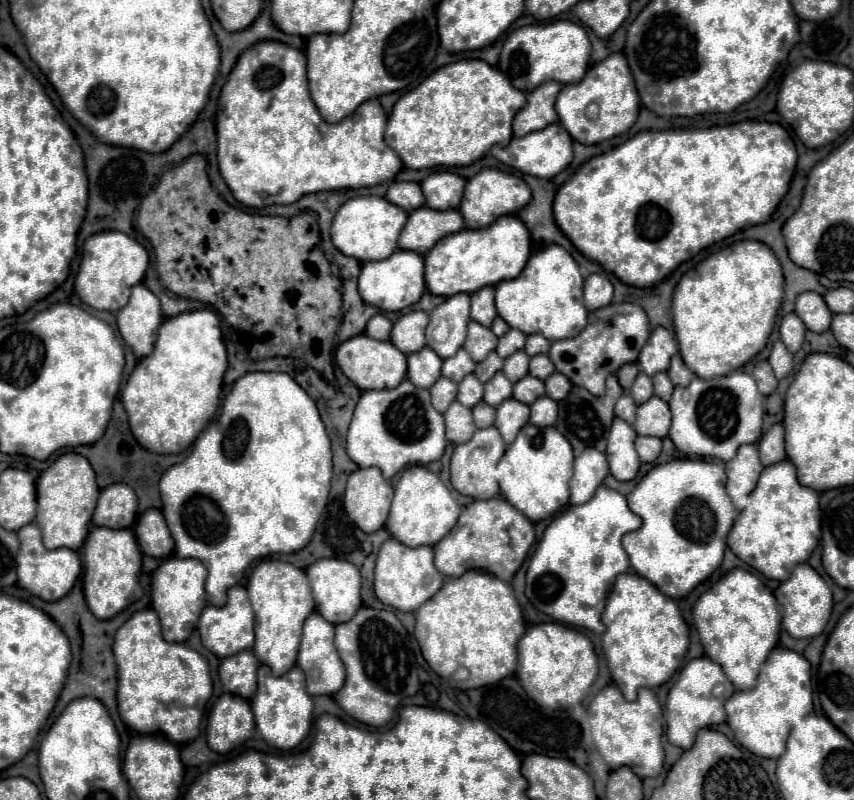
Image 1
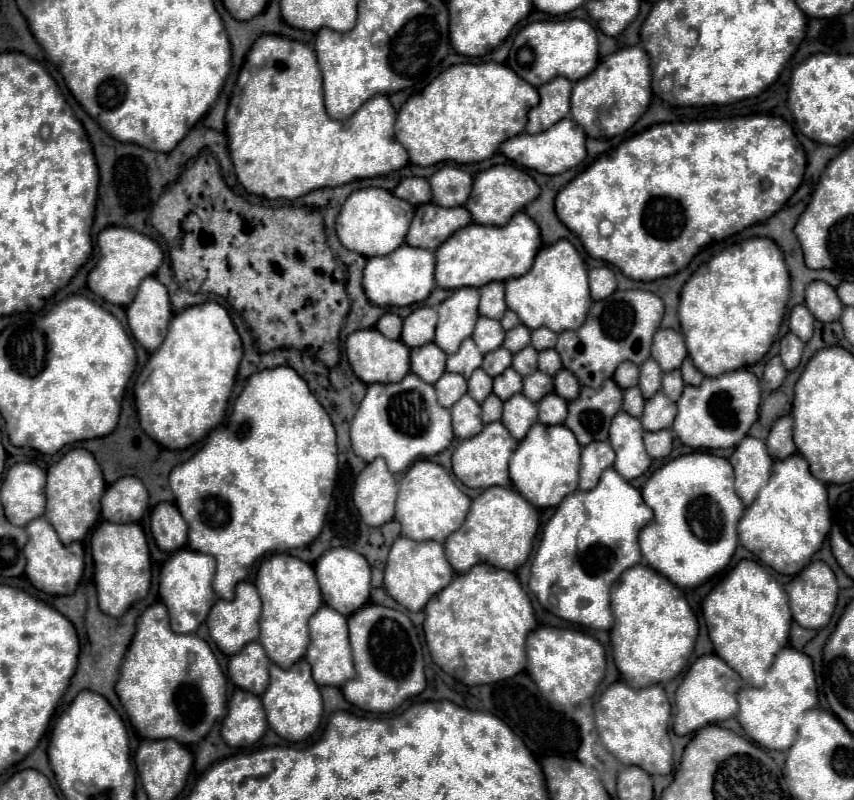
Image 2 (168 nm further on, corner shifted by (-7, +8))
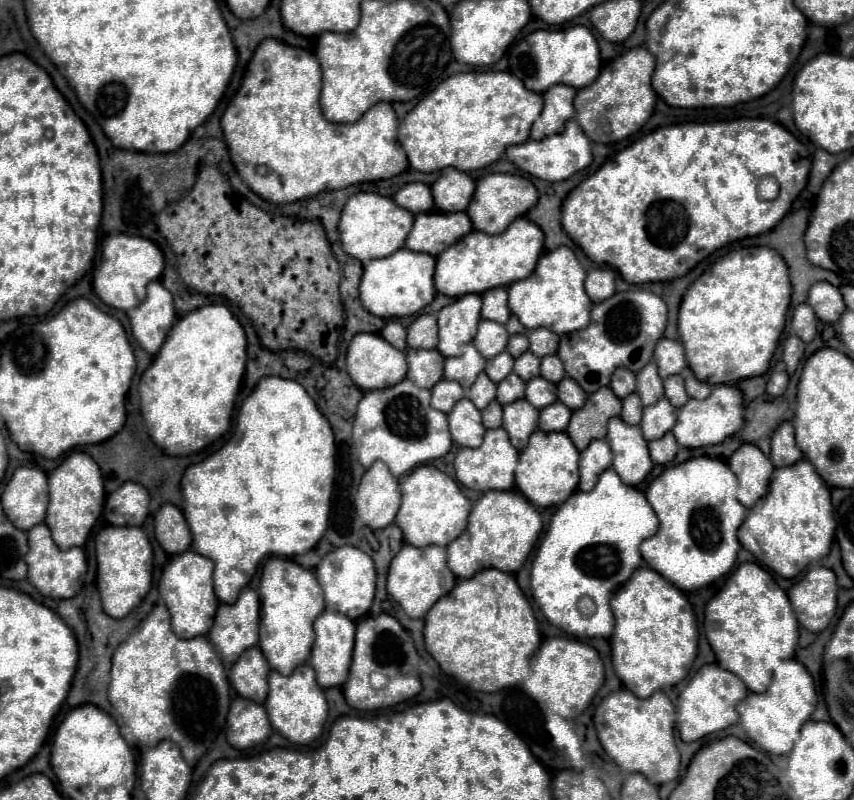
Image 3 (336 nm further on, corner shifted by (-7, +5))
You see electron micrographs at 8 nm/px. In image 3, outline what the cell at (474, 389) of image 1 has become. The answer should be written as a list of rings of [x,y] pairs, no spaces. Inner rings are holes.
[[[482,372],[474,386],[466,392],[466,398],[472,400],[478,410],[484,410],[496,398],[496,384]]]

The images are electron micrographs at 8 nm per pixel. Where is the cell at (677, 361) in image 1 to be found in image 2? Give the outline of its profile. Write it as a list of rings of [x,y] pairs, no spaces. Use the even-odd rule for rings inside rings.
[[[690,357],[684,359],[684,363],[682,363],[682,367],[680,367],[680,373],[682,373],[682,377],[684,377],[684,381],[686,381],[688,385],[700,385],[700,381],[704,379],[704,375],[694,367],[694,363],[690,361]]]

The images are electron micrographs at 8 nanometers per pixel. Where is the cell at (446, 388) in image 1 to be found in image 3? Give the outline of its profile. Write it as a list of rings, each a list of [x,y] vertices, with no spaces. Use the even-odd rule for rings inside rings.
[[[440,380],[434,388],[432,388],[432,400],[430,406],[448,414],[452,410],[452,406],[464,398],[464,390],[458,382],[450,382],[450,380]]]

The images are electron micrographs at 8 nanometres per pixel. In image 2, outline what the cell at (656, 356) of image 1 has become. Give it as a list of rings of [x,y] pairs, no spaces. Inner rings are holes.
[[[674,329],[656,331],[656,339],[652,343],[652,359],[662,367],[662,371],[678,369],[686,359],[686,343],[682,333]]]

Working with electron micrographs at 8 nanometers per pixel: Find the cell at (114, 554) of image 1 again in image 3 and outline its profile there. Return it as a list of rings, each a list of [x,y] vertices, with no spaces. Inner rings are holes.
[[[106,526],[96,536],[96,560],[98,560],[98,590],[104,612],[112,618],[124,618],[136,608],[152,585],[152,546],[144,529],[136,526]]]

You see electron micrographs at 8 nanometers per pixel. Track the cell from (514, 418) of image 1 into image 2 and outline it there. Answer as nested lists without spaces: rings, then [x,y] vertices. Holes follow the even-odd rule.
[[[516,393],[512,399],[508,399],[504,403],[502,423],[508,427],[508,431],[512,433],[512,437],[516,437],[518,441],[524,439],[524,435],[528,433],[530,425],[536,423],[536,419],[538,419],[536,403],[532,403],[522,393]]]

